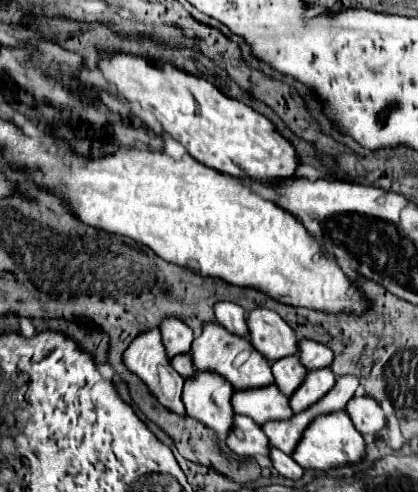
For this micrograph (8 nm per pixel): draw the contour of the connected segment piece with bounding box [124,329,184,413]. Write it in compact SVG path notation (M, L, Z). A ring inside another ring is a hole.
M148 329L132 339L128 349L124 351L124 363L130 371L134 371L154 393L154 397L170 407L176 413L184 413L184 405L180 401L180 387L182 387L182 377L168 365L168 355L160 339L158 329ZM158 367L168 369L168 373L176 379L176 395L174 399L168 399L160 387L160 377L158 377Z

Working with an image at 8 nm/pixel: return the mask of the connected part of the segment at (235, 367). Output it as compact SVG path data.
M216 321L202 323L202 333L200 333L200 337L196 337L192 341L190 355L192 355L196 369L212 369L212 371L220 373L224 379L228 379L232 383L234 389L250 389L250 387L274 383L268 359L264 355L256 353L256 349L248 341L248 337L238 337Z

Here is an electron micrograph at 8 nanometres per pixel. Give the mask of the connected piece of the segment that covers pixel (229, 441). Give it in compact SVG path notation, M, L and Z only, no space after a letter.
M234 413L234 425L228 431L224 443L236 453L244 457L254 457L254 455L268 455L268 437L264 437L262 429L244 415Z

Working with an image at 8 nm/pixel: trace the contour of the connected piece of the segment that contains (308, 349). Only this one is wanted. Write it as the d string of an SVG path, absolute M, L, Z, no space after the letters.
M300 339L298 341L298 357L306 369L318 369L318 367L330 367L334 355L326 345L322 345L318 341Z

